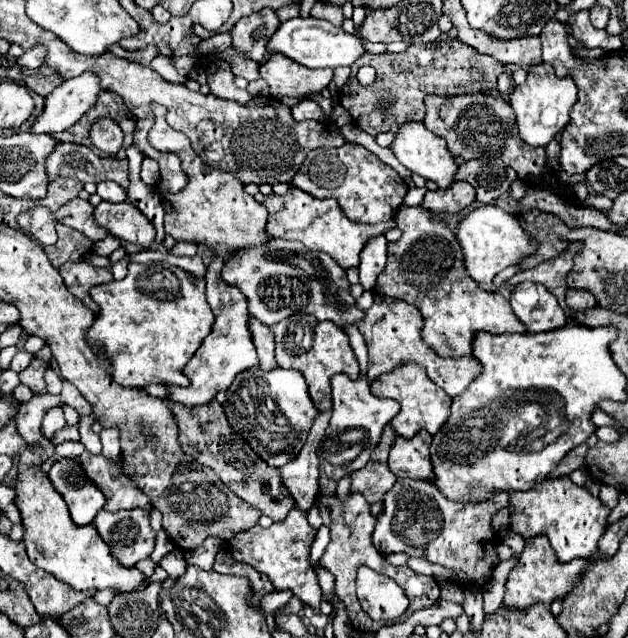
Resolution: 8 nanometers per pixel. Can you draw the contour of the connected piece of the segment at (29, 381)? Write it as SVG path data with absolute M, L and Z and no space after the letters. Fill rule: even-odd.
M33 357L31 363L29 363L29 367L19 373L19 379L35 395L45 395L47 393L47 387L45 387L45 371L47 369L49 369L49 363L47 361L43 361L39 357Z

